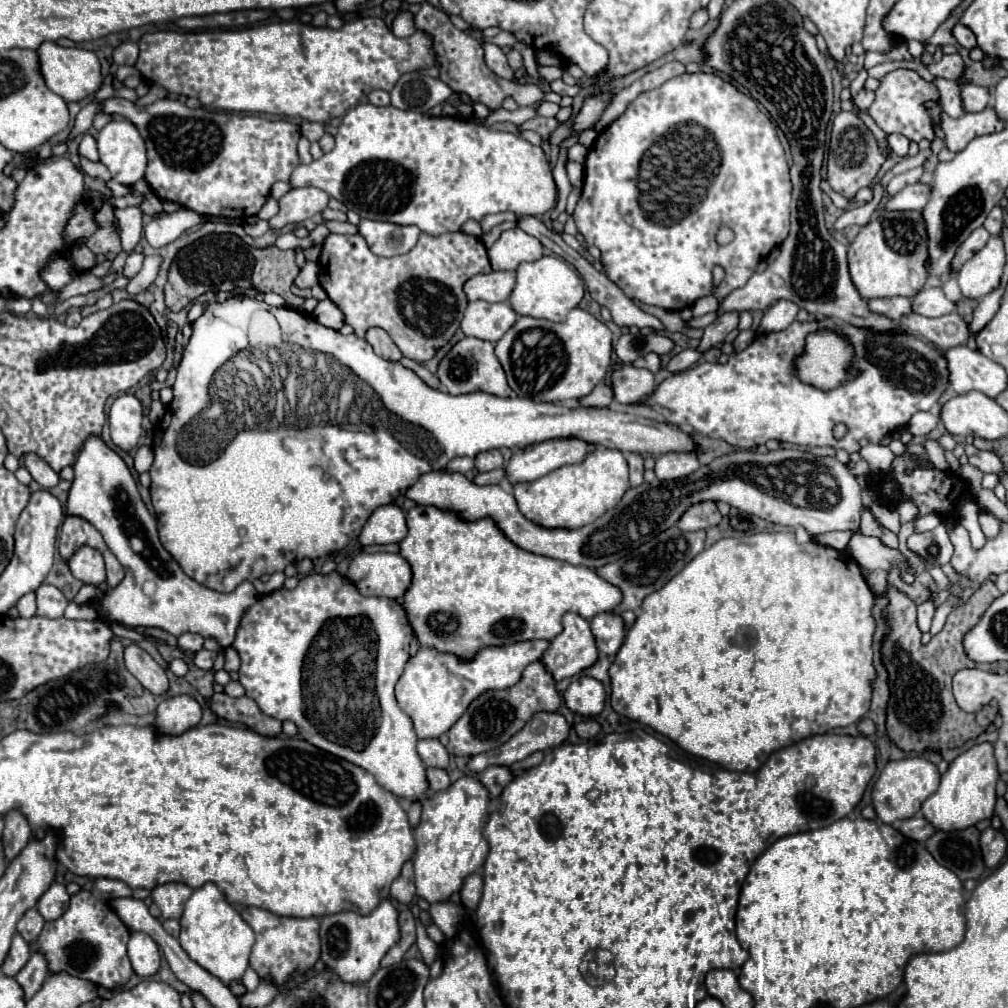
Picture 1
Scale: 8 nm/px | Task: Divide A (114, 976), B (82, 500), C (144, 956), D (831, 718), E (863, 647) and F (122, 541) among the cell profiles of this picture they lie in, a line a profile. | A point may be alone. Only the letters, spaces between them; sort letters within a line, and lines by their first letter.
A
B F
C
D E

